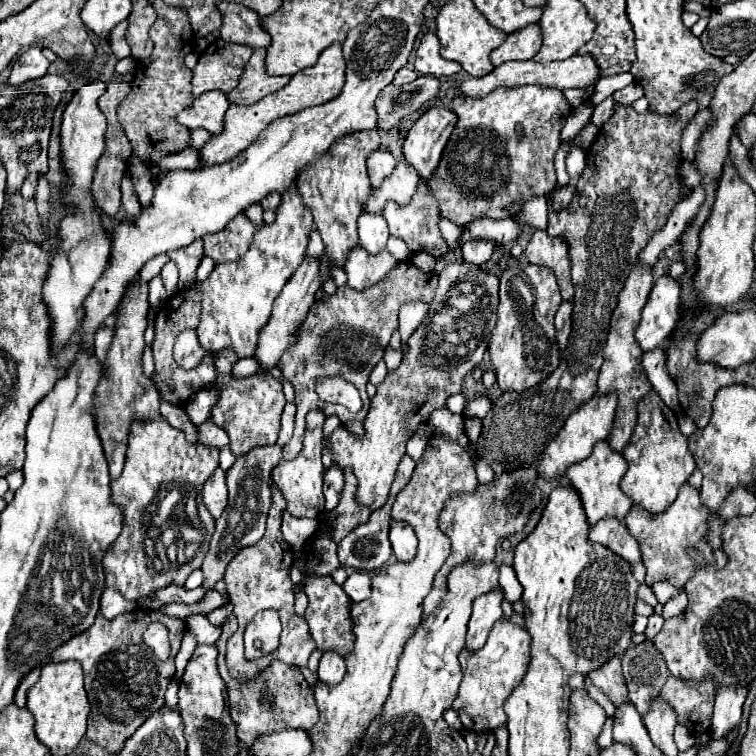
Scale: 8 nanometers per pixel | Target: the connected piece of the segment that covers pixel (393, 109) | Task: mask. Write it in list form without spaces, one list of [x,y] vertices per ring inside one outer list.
[[[419,76],[405,86],[385,86],[375,100],[379,130],[389,130],[397,126],[403,116],[417,112],[427,100],[437,96],[437,92],[439,80],[431,76]]]

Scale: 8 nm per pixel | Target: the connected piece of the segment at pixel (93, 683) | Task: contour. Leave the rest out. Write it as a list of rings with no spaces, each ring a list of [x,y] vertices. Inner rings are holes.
[[[133,610],[119,614],[113,620],[107,620],[103,614],[97,614],[95,626],[85,630],[83,634],[71,638],[57,650],[53,650],[53,662],[75,660],[83,666],[85,674],[85,690],[91,704],[89,722],[87,722],[87,738],[111,754],[121,752],[125,740],[159,708],[165,704],[165,690],[175,674],[173,658],[179,650],[179,642],[185,634],[185,622],[177,618],[163,616],[157,610]],[[151,622],[161,622],[171,628],[171,656],[161,662],[151,650],[145,646],[141,634],[147,630]]]

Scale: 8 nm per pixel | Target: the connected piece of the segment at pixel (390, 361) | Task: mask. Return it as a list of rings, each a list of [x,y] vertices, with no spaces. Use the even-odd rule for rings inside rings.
[[[391,346],[385,350],[385,356],[383,356],[383,360],[385,360],[385,364],[387,364],[387,368],[389,370],[395,370],[399,364],[401,364],[401,350],[393,350]]]

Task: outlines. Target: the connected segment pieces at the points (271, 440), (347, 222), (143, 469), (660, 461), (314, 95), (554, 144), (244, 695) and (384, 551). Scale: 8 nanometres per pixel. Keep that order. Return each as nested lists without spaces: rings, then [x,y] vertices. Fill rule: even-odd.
[[[231,348],[215,352],[211,356],[215,362],[215,368],[217,368],[217,378],[211,384],[205,384],[203,388],[209,388],[209,386],[219,388],[219,400],[211,408],[211,422],[215,422],[219,428],[223,428],[229,434],[231,452],[235,456],[243,456],[251,448],[275,444],[277,432],[279,432],[279,422],[281,422],[281,412],[285,406],[285,396],[283,396],[281,384],[271,374],[235,378],[231,370],[237,362],[237,354]]]
[[[363,130],[351,132],[345,138],[339,138],[323,156],[309,162],[303,168],[303,174],[297,178],[297,188],[303,202],[313,212],[317,230],[325,242],[325,256],[321,258],[321,280],[329,278],[329,262],[343,266],[351,248],[357,246],[357,218],[363,212],[363,202],[371,192],[365,160],[371,152],[379,148],[379,132]]]
[[[167,420],[131,422],[125,468],[121,478],[111,482],[113,502],[123,506],[125,512],[125,526],[103,558],[107,586],[115,586],[133,602],[171,584],[183,586],[187,576],[201,566],[207,554],[207,538],[215,530],[215,520],[205,518],[201,488],[217,464],[217,448],[187,442],[185,432],[171,428]],[[165,530],[177,534],[177,542],[169,548],[161,542]]]
[[[651,390],[639,400],[637,410],[637,426],[633,430],[631,440],[623,448],[623,456],[629,468],[621,480],[621,490],[633,500],[633,504],[639,504],[649,512],[659,514],[671,506],[677,496],[677,490],[695,470],[695,460],[687,450],[687,438],[679,432],[675,414],[663,404],[655,390]]]
[[[333,42],[331,46],[327,46],[317,64],[297,72],[295,76],[291,76],[289,84],[283,86],[281,90],[273,92],[271,96],[265,96],[263,100],[251,104],[251,106],[229,106],[229,110],[225,112],[225,126],[221,134],[213,134],[211,142],[207,142],[201,148],[201,168],[207,166],[215,166],[215,164],[223,164],[229,162],[231,158],[235,158],[239,152],[243,152],[251,142],[255,142],[255,138],[277,118],[289,116],[289,114],[297,114],[299,110],[305,110],[309,106],[315,104],[323,104],[329,102],[331,98],[335,98],[339,94],[339,90],[345,84],[345,58],[341,54],[341,44]]]
[[[521,86],[517,90],[497,88],[485,98],[459,94],[453,98],[453,112],[459,120],[435,174],[427,182],[443,218],[459,228],[477,218],[503,220],[515,216],[531,196],[547,196],[557,186],[553,158],[561,146],[559,132],[571,114],[559,90]]]
[[[229,616],[229,620],[223,624],[223,634],[217,640],[217,666],[219,666],[219,674],[223,678],[223,682],[227,684],[227,704],[229,704],[229,714],[231,720],[237,726],[237,738],[245,744],[251,744],[259,734],[269,734],[269,732],[279,732],[279,730],[287,730],[287,728],[311,728],[317,718],[317,706],[315,700],[309,700],[313,696],[313,690],[309,688],[307,680],[303,678],[301,670],[295,666],[287,666],[279,660],[275,660],[271,664],[271,668],[267,668],[265,672],[261,672],[261,676],[253,682],[241,684],[233,678],[229,678],[227,666],[225,666],[225,644],[227,638],[237,630],[237,620],[235,616]]]
[[[369,518],[369,522],[357,526],[341,540],[341,552],[337,546],[337,556],[343,566],[351,566],[355,570],[377,570],[389,560],[389,538],[373,538],[373,528],[375,526]]]

